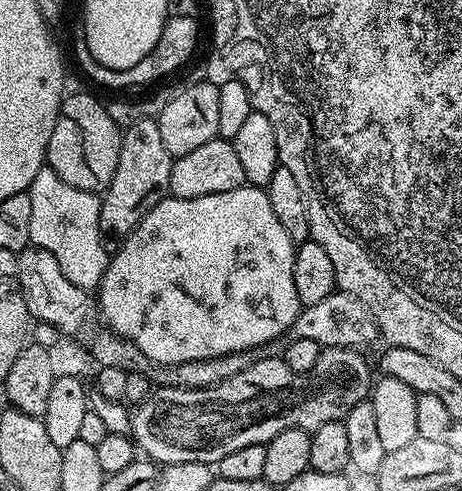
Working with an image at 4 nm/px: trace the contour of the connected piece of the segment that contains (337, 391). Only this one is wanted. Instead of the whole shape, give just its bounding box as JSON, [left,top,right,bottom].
[131,347,373,466]

